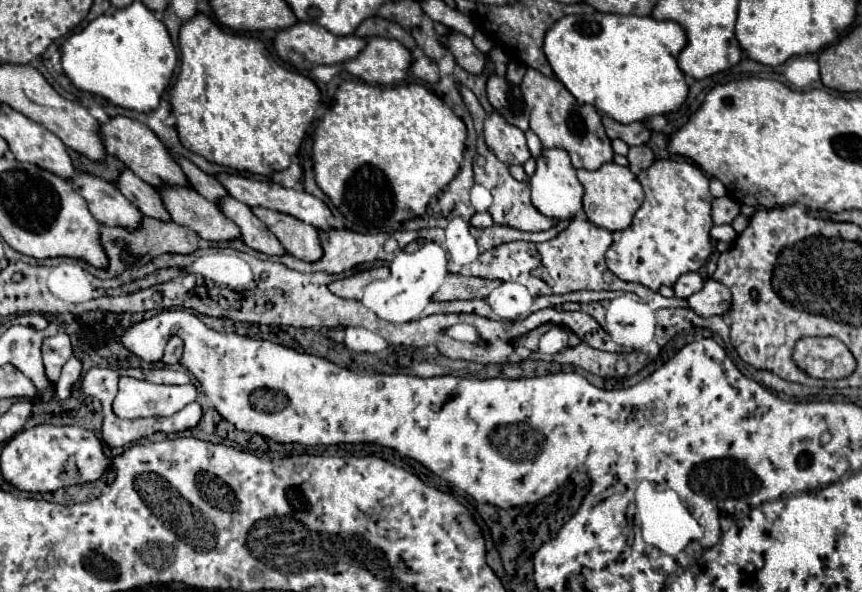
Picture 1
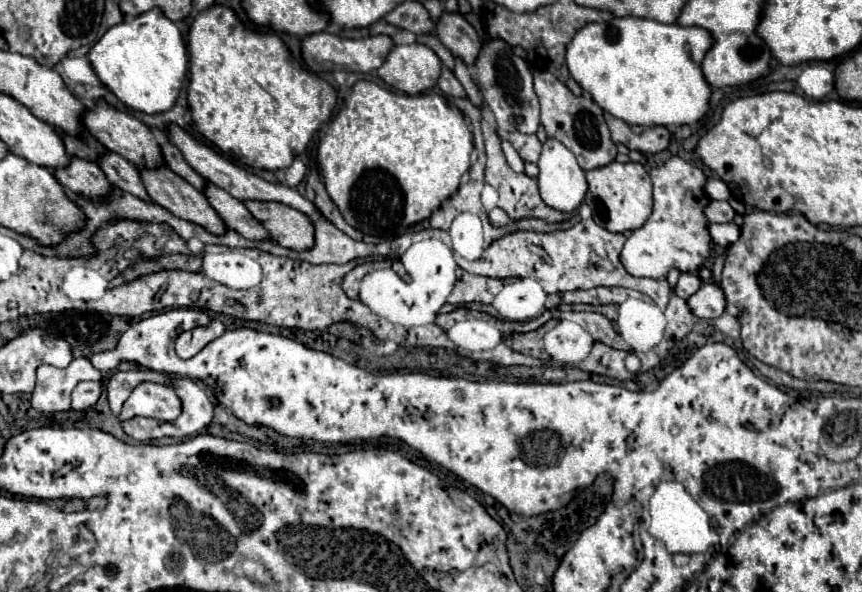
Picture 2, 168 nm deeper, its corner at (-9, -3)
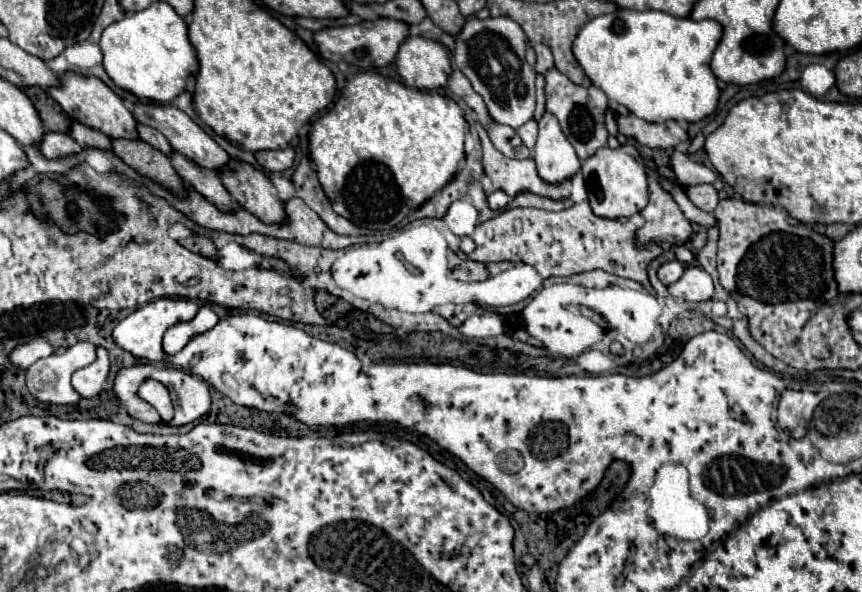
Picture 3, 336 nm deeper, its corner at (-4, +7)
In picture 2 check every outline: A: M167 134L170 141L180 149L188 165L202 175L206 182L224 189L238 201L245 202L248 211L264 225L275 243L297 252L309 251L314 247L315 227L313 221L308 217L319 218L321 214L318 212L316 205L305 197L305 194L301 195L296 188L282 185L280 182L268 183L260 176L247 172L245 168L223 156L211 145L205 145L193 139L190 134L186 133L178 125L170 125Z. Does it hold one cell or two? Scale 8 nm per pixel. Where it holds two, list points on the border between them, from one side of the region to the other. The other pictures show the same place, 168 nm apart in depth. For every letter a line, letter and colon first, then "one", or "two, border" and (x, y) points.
A: two, border (245, 202), (247, 200), (281, 202), (299, 210), (307, 217)

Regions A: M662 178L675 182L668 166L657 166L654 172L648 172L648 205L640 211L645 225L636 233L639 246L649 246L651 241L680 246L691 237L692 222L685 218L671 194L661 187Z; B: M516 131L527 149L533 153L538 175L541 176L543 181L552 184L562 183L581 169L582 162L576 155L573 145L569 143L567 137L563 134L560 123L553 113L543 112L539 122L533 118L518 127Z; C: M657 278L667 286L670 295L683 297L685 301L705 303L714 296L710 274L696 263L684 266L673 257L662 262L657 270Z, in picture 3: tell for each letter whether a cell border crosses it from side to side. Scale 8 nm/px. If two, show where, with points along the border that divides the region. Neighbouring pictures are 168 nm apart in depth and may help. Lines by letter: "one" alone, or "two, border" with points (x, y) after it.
A: one
B: two, border (538, 122), (537, 137), (533, 152)
C: two, border (684, 266), (680, 276), (666, 285)

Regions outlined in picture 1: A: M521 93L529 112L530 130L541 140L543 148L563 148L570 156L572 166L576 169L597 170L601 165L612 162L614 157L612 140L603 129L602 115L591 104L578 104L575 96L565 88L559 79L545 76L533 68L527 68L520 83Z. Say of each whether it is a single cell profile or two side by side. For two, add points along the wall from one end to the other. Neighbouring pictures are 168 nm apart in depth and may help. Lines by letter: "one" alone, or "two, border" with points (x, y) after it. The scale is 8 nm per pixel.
A: one

